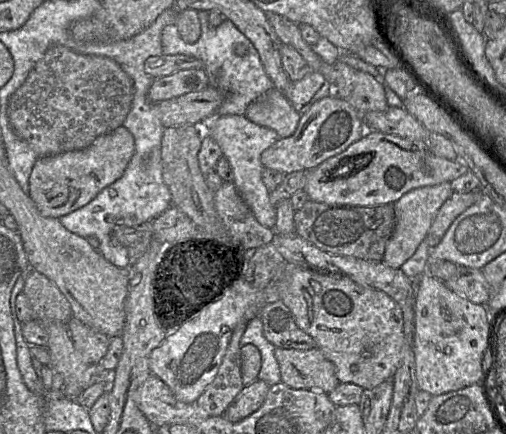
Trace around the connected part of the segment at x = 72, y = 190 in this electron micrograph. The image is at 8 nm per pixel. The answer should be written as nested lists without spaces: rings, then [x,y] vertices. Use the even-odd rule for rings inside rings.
[[[124,126],[97,137],[94,142],[80,150],[38,157],[30,178],[28,195],[39,212],[45,217],[61,218],[93,200],[104,188],[117,181],[125,172],[135,152],[135,140],[132,133]]]

